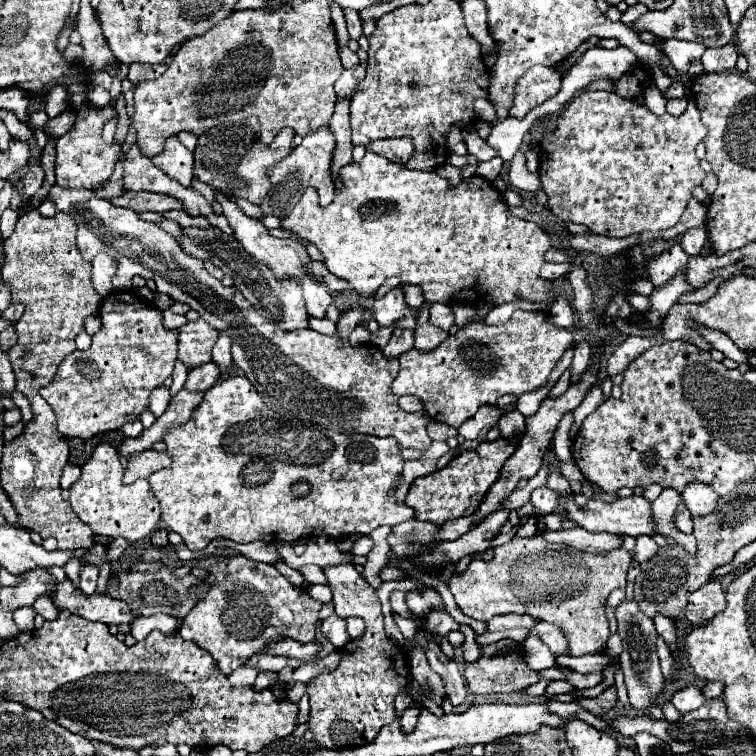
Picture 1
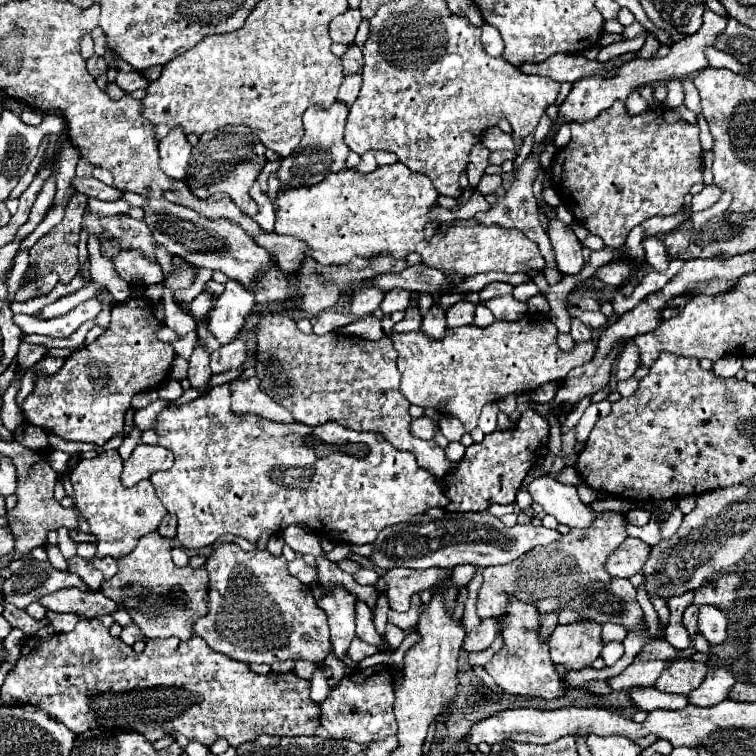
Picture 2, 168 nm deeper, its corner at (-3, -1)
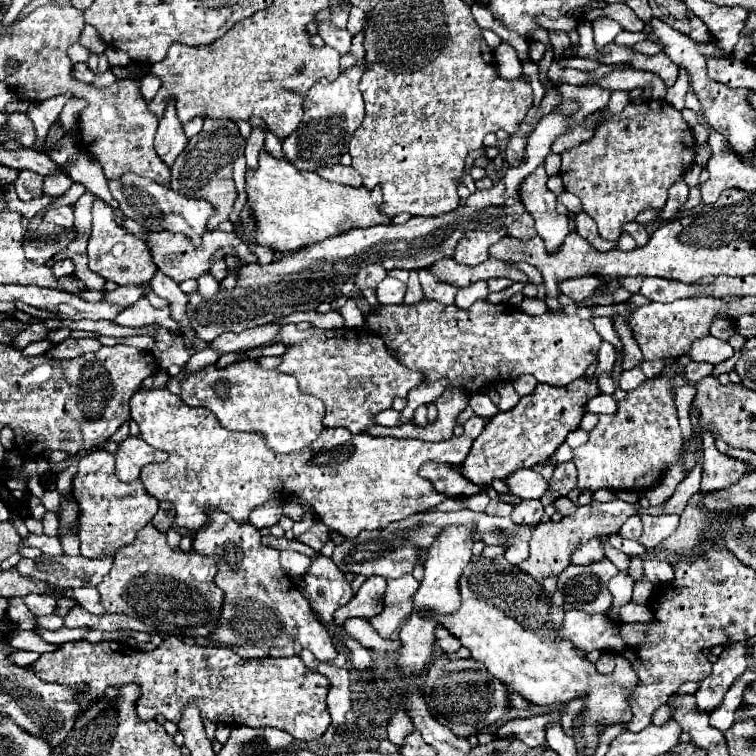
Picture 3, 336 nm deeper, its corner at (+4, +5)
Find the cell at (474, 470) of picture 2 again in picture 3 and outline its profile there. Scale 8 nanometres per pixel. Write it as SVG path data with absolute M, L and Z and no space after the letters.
M580 377L566 387L540 383L530 395L522 397L514 409L488 419L482 433L474 439L468 457L462 461L460 473L484 489L492 485L494 479L504 481L518 469L544 463L558 449L558 445L564 443L566 435L578 427L584 415L584 405L596 395L600 395L600 391L594 377Z

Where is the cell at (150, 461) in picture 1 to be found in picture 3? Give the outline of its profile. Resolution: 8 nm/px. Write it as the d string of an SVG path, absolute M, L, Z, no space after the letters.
M128 437L120 443L116 453L116 477L120 481L134 481L140 477L140 469L148 463L162 463L168 453L150 447L142 437Z

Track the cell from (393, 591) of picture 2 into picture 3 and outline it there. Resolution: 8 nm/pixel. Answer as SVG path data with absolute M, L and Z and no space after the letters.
M380 575L366 577L360 591L352 597L352 601L344 607L340 607L334 613L334 619L338 623L344 623L348 617L374 617L382 611L384 603L384 591L386 591L386 579Z

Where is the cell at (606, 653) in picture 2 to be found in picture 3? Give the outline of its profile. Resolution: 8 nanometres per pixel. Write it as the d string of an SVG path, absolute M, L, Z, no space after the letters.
M576 697L576 699L572 699L572 701L568 701L566 704L548 707L549 711L551 710L562 714L562 728L564 732L571 737L573 737L574 719L576 715L582 711L582 707L584 707L584 701L586 701L586 699L580 699L580 697Z

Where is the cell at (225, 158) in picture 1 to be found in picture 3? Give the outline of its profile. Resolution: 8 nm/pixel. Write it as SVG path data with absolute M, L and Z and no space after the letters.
M204 119L202 131L188 141L184 151L172 165L170 187L174 191L180 191L190 199L206 199L216 207L218 213L208 221L208 229L216 229L222 221L230 219L234 201L238 199L238 191L232 179L232 165L244 153L244 145L246 139L240 135L236 123L224 119Z

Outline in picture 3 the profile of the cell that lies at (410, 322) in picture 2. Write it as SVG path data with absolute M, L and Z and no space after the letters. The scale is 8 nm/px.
M412 271L410 279L408 279L408 289L406 289L406 297L404 297L404 305L416 305L418 299L422 299L422 289L420 289L420 281L418 281L418 273Z

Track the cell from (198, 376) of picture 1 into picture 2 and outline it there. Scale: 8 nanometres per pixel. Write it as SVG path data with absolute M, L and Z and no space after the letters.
M235 339L233 343L223 345L221 349L211 353L211 369L215 375L225 373L229 369L243 365L245 359L247 359L247 345L243 339Z

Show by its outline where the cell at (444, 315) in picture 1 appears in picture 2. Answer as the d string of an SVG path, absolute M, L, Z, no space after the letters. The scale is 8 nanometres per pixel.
M459 301L447 311L447 327L461 327L471 325L475 317L475 303Z

